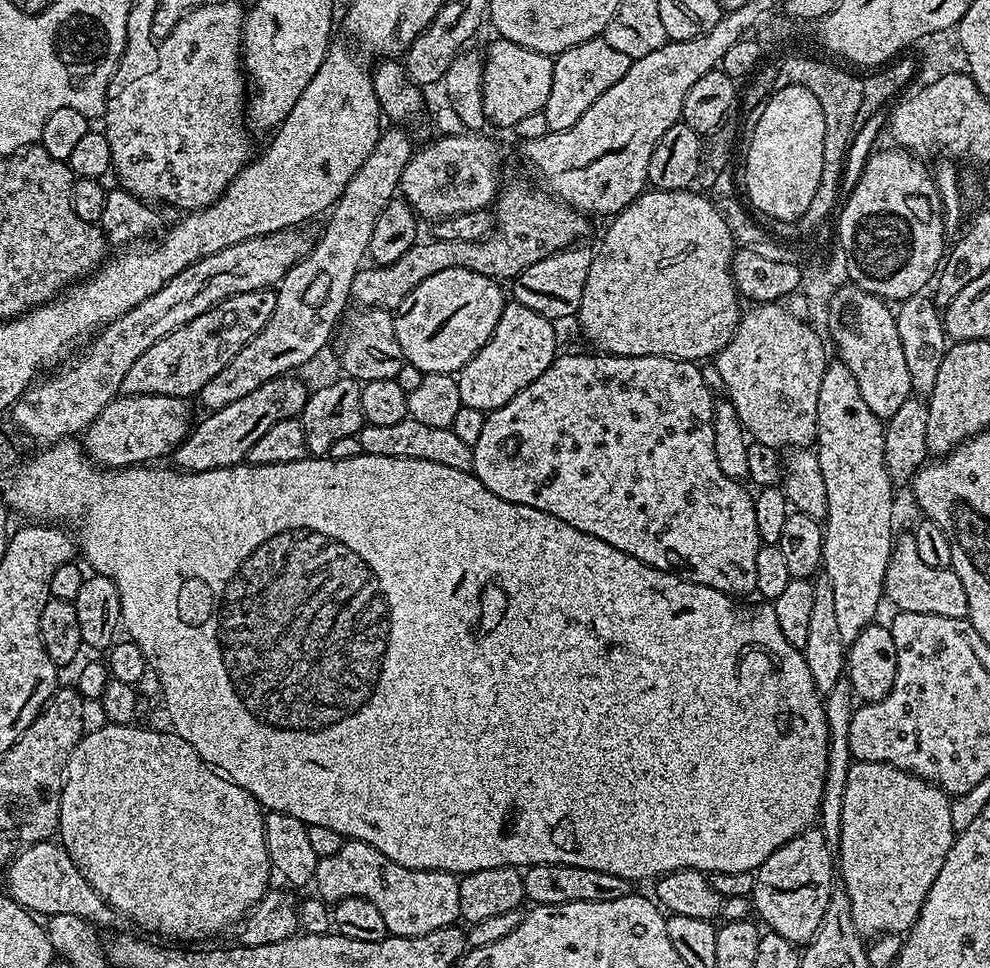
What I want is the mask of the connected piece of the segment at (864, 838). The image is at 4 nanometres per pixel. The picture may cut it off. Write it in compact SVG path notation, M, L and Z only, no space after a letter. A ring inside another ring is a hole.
M858 760L852 763L846 774L846 795L842 798L842 834L840 835L840 850L838 853L838 880L846 890L850 898L850 914L854 914L854 926L860 932L861 937L875 938L885 936L888 932L904 934L915 924L922 906L926 902L926 894L930 894L930 886L934 886L934 878L938 878L938 870L946 862L946 854L950 854L954 833L950 822L950 806L952 800L947 792L928 784L922 778L918 778L909 772L898 770L889 764L882 762L866 762Z

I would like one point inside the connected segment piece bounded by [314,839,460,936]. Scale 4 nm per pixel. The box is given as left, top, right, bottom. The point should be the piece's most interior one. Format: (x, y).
(413, 902)

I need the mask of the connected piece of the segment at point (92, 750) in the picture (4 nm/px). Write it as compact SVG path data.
M109 724L104 728L85 731L76 748L68 759L68 771L64 777L62 802L60 803L60 826L58 829L59 843L70 854L74 866L102 894L102 898L121 917L129 916L140 928L148 932L157 932L160 936L173 936L173 941L182 942L184 938L204 940L207 936L216 936L219 932L231 929L244 919L244 915L264 897L269 891L268 875L273 875L274 869L268 851L266 850L266 830L264 829L265 809L260 807L254 797L242 786L238 786L227 776L216 771L186 742L171 730L151 732L148 728L136 728L132 724Z

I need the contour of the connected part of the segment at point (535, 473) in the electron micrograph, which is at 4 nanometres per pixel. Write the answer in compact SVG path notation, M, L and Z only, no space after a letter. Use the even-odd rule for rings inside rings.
M557 355L552 365L530 386L526 386L510 402L501 408L493 408L484 417L482 435L472 447L474 466L472 472L498 498L506 498L506 502L514 502L522 506L534 506L534 510L542 510L554 518L562 518L574 530L582 530L594 538L602 538L602 542L610 542L618 550L646 562L663 572L675 572L684 580L702 586L710 586L719 592L727 592L733 598L744 598L747 592L756 592L754 578L754 558L760 549L758 526L754 526L754 496L747 492L745 485L732 480L722 472L714 452L714 422L712 411L714 392L706 386L700 373L701 365L691 360L675 360L665 356L564 356Z

